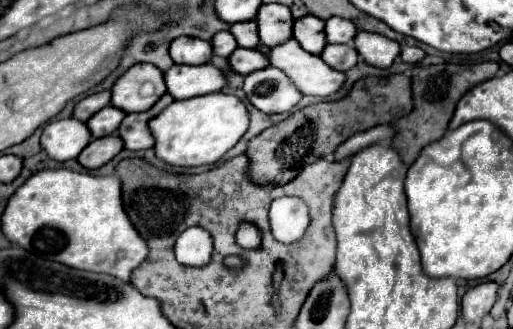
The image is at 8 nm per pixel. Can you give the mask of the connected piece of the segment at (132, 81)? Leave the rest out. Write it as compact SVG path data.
M148 63L132 65L124 75L116 79L110 93L112 107L118 107L124 113L148 111L156 99L166 93L164 75L160 69Z

